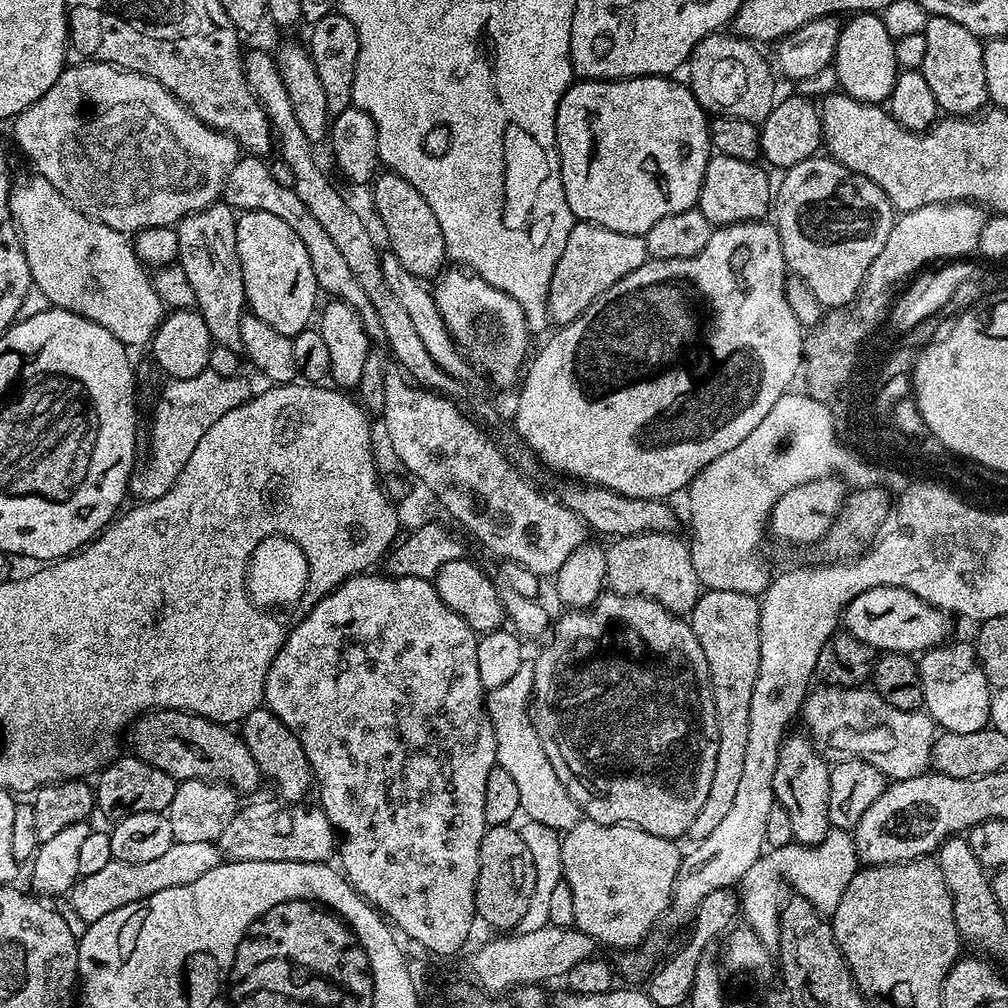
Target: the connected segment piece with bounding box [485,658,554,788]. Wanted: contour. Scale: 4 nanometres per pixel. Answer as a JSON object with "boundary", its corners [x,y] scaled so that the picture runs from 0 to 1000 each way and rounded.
{"boundary":[[[522,653],[514,666],[500,680],[485,684],[481,702],[490,720],[493,759],[502,764],[514,782],[540,782],[540,766],[550,766],[537,733],[528,719],[526,705],[529,677],[528,655]]]}

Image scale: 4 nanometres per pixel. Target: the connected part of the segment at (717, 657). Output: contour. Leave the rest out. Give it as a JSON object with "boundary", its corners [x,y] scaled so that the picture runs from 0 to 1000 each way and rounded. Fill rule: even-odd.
{"boundary":[[[702,585],[688,601],[685,618],[696,641],[696,649],[700,649],[712,716],[712,752],[708,752],[704,788],[700,788],[700,800],[682,823],[682,828],[693,835],[699,833],[720,813],[720,807],[728,797],[728,788],[732,788],[736,759],[740,752],[740,736],[744,732],[744,692],[754,660],[754,597],[751,592],[742,591],[739,587]]]}

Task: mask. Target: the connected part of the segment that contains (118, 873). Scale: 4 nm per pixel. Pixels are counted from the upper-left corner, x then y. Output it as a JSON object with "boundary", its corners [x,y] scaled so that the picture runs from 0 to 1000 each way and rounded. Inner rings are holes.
{"boundary":[[[172,835],[158,851],[149,855],[121,855],[111,852],[105,860],[94,867],[76,872],[69,886],[71,905],[84,918],[105,911],[113,903],[157,887],[157,883],[169,883],[169,879],[185,879],[212,863],[220,855],[218,838],[214,835]]]}

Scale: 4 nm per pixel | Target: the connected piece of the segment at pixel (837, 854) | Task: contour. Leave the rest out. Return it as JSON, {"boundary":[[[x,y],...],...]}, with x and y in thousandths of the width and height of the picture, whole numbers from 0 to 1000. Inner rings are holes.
{"boundary":[[[822,822],[815,836],[810,838],[791,837],[789,835],[780,839],[765,841],[755,846],[752,854],[740,863],[732,878],[732,886],[735,892],[735,908],[739,918],[749,923],[750,930],[759,937],[768,937],[772,934],[774,904],[778,895],[780,879],[777,871],[784,877],[784,882],[789,888],[796,889],[805,895],[810,902],[816,907],[823,907],[830,901],[835,893],[835,887],[842,879],[843,873],[853,862],[850,851],[848,830],[838,822]]]}

